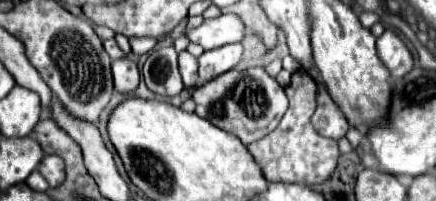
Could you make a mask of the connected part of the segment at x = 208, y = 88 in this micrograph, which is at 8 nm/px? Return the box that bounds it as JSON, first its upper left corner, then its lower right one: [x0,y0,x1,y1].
[193,67,287,145]

